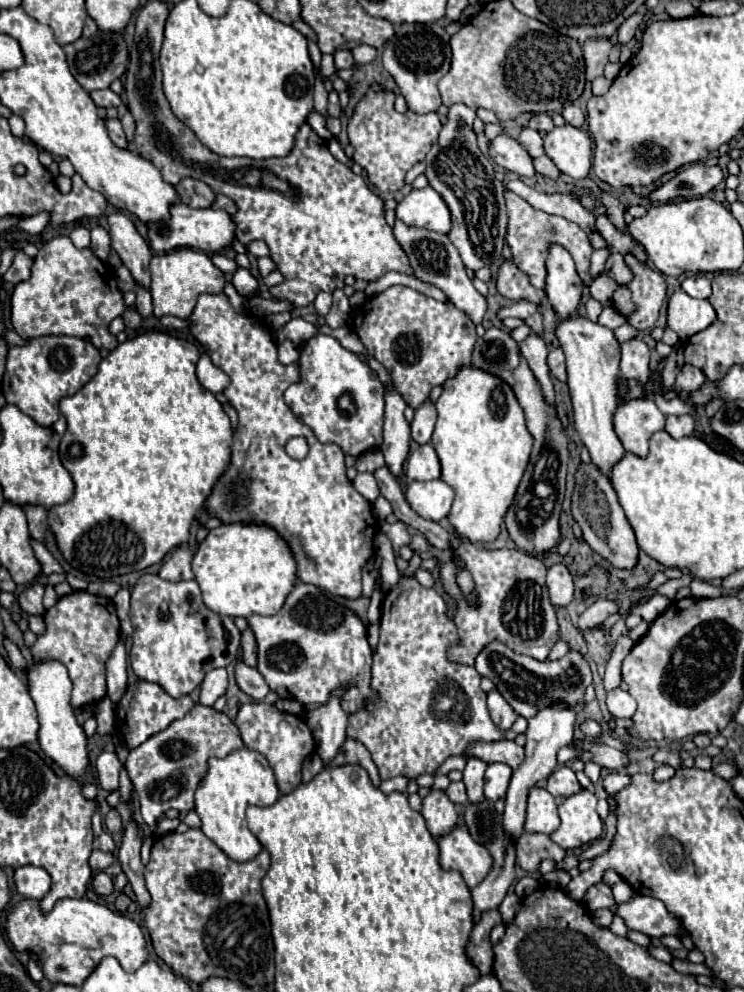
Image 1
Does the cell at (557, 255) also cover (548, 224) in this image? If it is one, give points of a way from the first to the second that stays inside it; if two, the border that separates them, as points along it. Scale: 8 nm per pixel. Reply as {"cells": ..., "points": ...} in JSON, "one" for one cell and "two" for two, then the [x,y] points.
{"cells":"two","points":[[544,290],[547,275],[545,260],[550,243],[559,243],[570,252],[583,284]]}

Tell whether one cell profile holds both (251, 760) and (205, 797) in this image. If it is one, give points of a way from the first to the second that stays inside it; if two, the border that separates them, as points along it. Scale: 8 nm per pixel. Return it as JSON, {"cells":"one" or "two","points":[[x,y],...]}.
{"cells":"one","points":[[236,781],[223,781]]}

